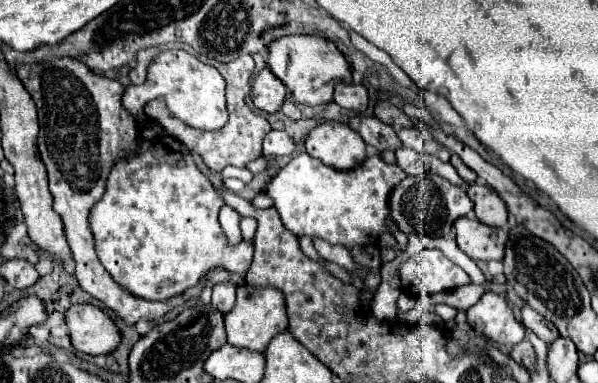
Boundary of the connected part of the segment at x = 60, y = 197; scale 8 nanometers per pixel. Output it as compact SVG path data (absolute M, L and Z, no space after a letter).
M70 56L64 58L50 58L48 62L36 64L20 64L16 66L16 74L30 92L38 108L38 122L44 134L36 140L40 158L46 164L48 178L50 178L50 192L54 196L54 210L60 214L64 222L64 232L68 246L76 260L76 280L78 284L94 298L102 300L108 308L112 308L118 316L122 316L128 324L136 324L140 318L154 320L172 310L174 306L182 304L190 296L198 296L208 286L208 274L200 280L198 286L186 290L182 296L166 300L166 302L152 302L138 298L126 288L122 288L106 268L100 264L94 252L94 240L88 226L88 212L92 204L102 198L106 178L114 166L114 162L134 150L136 144L136 124L126 114L120 104L120 96L124 86L118 80L102 78L84 62L74 60Z

